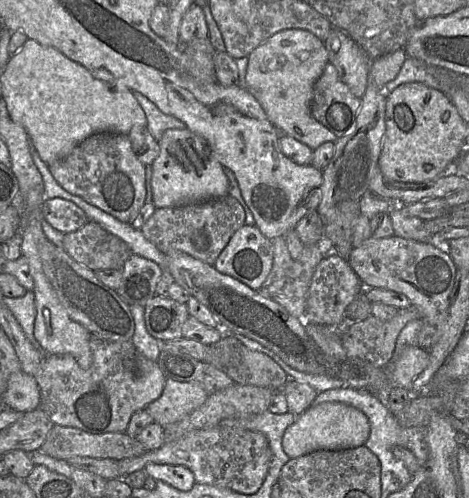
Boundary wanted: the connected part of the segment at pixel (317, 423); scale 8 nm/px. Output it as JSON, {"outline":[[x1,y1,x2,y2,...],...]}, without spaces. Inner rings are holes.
{"outline":[[324,402,310,406,298,416,286,429,282,447,289,458,294,459,316,450,345,450,363,446,369,435,369,420,362,411,340,402]]}

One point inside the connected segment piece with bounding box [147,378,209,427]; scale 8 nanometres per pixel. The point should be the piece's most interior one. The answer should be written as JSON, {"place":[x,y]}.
{"place":[178,399]}

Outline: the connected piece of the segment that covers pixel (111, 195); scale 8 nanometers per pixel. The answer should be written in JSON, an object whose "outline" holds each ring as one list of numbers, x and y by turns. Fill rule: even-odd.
{"outline":[[92,134,79,143,67,157,47,165,63,189,121,222,132,224,145,204,145,165,137,158,126,134]]}

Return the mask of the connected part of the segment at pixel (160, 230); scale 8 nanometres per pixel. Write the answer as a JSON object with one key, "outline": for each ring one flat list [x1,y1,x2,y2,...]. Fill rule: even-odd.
{"outline":[[231,195,178,207,156,208,140,231,161,252,181,251,214,266,234,233,245,225,245,211]]}

